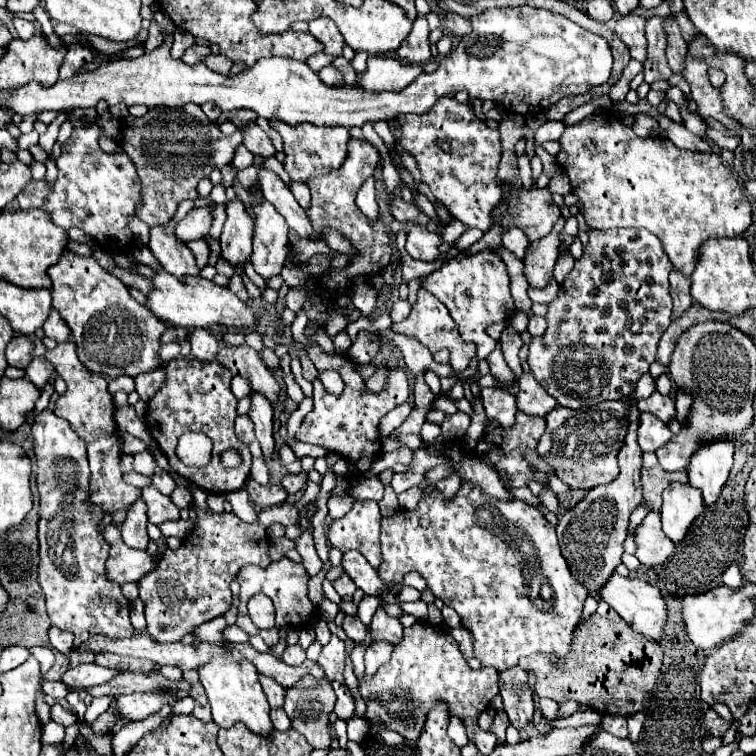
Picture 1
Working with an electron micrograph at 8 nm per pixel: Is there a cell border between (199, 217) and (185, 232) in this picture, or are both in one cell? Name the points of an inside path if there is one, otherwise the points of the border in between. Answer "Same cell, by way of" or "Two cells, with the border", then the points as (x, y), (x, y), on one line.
Same cell, by way of (194, 226)

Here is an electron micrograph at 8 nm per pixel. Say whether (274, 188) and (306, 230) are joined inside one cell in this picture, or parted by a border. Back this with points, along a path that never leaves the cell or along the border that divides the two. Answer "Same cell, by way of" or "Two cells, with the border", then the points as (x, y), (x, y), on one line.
Same cell, by way of (286, 209)

